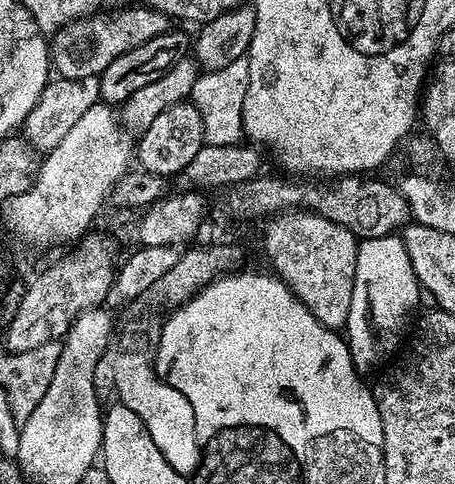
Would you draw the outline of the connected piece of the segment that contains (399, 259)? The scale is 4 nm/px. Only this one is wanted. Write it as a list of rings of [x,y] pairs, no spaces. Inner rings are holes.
[[[397,234],[359,242],[352,303],[348,310],[344,338],[350,347],[354,368],[360,373],[367,373],[373,367],[381,368],[403,346],[401,331],[405,329],[410,314],[411,319],[415,314],[414,306],[418,303],[418,295],[420,296],[418,278],[412,269],[408,249]]]

